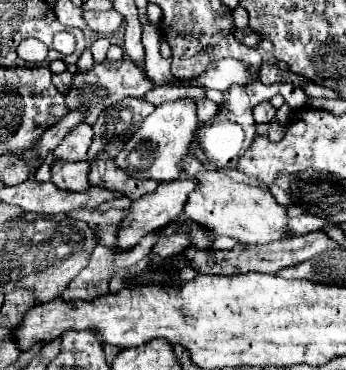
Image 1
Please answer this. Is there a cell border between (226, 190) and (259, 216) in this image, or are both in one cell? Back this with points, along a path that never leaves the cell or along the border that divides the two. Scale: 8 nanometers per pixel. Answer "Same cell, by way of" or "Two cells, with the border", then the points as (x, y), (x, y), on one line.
Same cell, by way of (244, 200)

